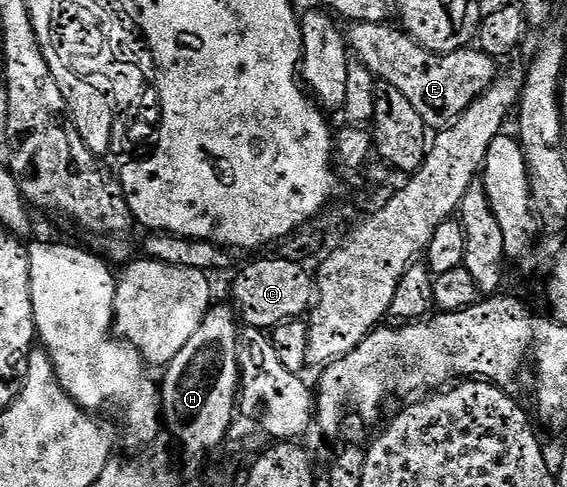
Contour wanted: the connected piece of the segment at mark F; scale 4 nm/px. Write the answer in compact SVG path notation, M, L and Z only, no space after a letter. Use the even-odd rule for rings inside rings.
M368 22L351 24L346 33L351 52L374 77L400 89L424 121L427 130L448 129L486 88L484 78L490 69L484 64L484 51L465 47L454 52L434 53L401 28L394 29L390 26L386 23Z

